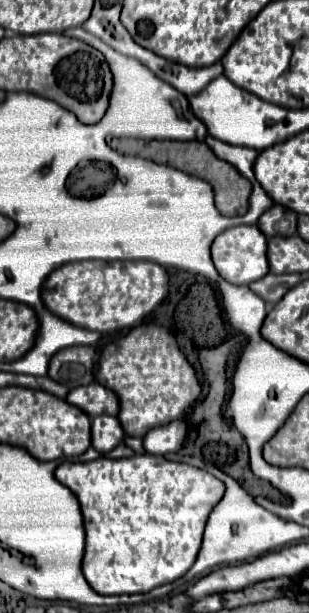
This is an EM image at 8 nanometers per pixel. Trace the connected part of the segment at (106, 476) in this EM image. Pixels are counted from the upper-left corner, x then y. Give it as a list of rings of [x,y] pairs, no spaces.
[[[135,454],[131,458],[97,458],[91,462],[61,462],[55,478],[67,486],[79,500],[85,522],[83,574],[99,594],[139,594],[181,578],[195,562],[205,522],[213,506],[223,498],[225,484],[213,474],[165,460],[153,454]]]

